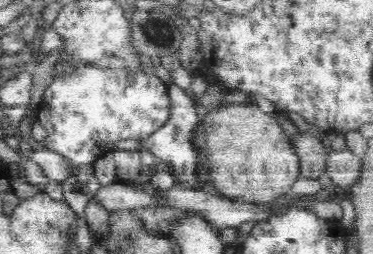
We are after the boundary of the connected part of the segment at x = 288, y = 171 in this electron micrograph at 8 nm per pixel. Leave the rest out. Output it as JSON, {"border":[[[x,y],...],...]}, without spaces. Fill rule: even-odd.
{"border":[[[250,103],[227,104],[210,111],[202,119],[202,139],[206,143],[206,163],[208,164],[208,179],[217,193],[225,195],[232,201],[253,204],[264,204],[288,194],[300,178],[300,168],[297,156],[291,147],[288,135],[278,125],[275,115],[261,111],[259,107]]]}

